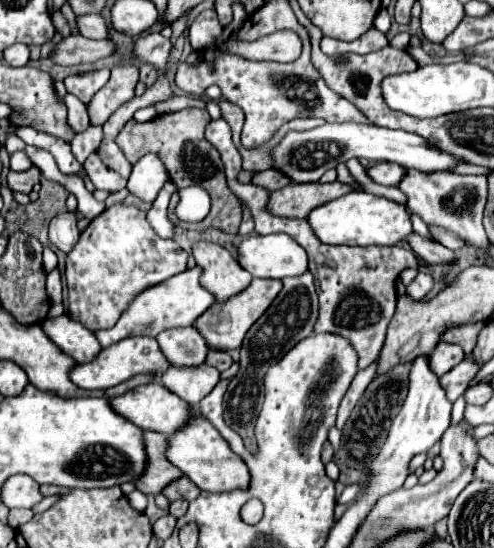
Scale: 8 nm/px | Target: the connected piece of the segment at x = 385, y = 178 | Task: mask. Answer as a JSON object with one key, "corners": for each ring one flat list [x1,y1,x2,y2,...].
{"corners":[[381,161,373,167,367,167,367,175,379,185,399,185,399,181,403,179,403,167,389,161]]}

